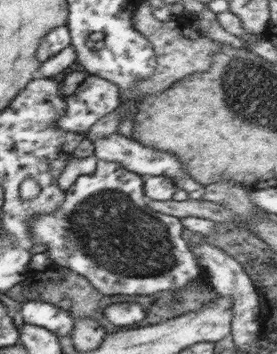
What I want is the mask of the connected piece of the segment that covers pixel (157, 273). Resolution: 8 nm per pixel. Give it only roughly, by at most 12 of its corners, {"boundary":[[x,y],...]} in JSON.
{"boundary":[[99,159],[29,222],[100,296],[175,292],[204,269],[142,175]]}

